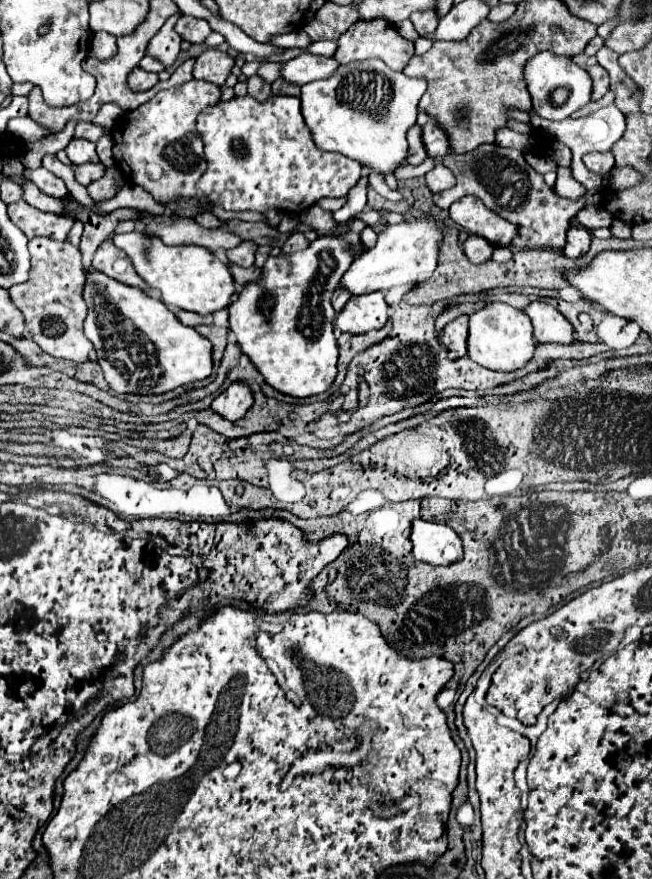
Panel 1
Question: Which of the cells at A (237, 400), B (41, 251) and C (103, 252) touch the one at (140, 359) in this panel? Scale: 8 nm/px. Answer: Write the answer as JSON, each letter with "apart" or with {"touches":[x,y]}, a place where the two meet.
{"A":"apart","B":{"touches":[86,314]},"C":{"touches":[120,282]}}

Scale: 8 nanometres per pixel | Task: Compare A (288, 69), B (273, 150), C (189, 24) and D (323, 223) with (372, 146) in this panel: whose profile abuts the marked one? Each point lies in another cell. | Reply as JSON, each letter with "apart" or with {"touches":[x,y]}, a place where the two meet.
{"A":{"touches":[320,78]},"B":{"touches":[316,142]},"C":"apart","D":"apart"}

